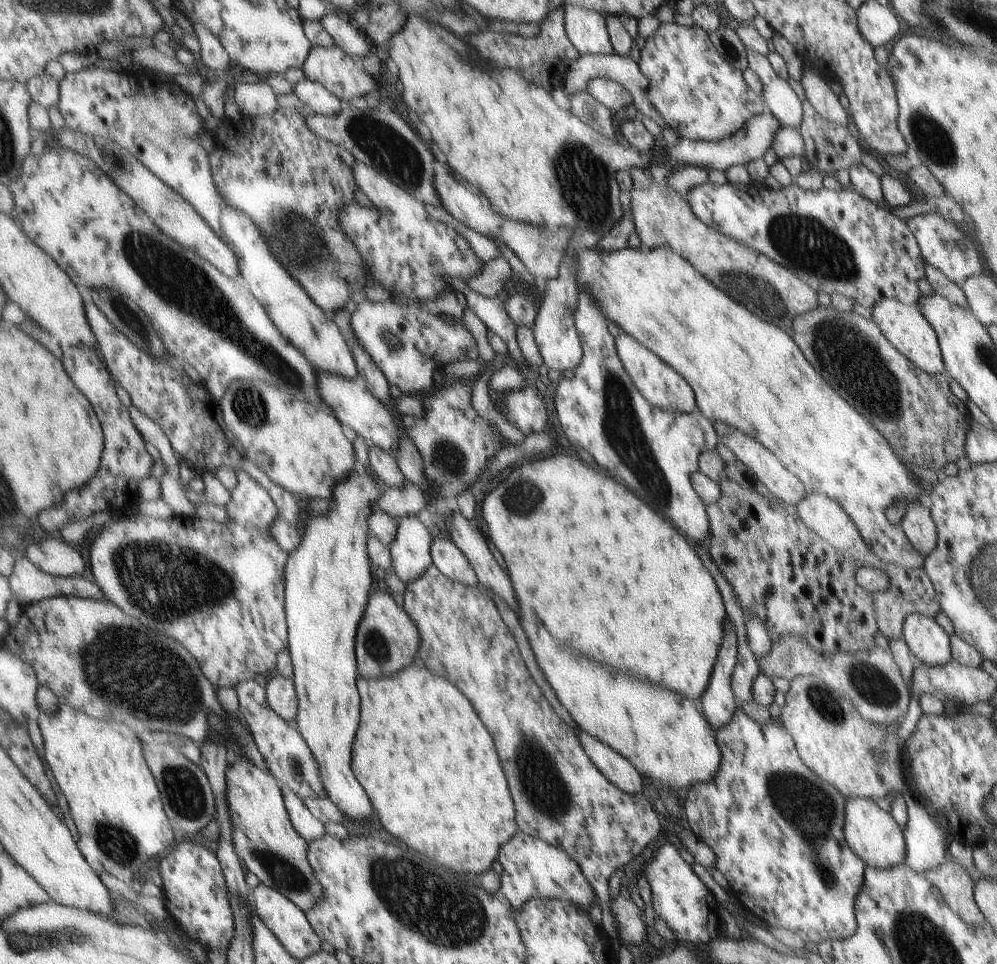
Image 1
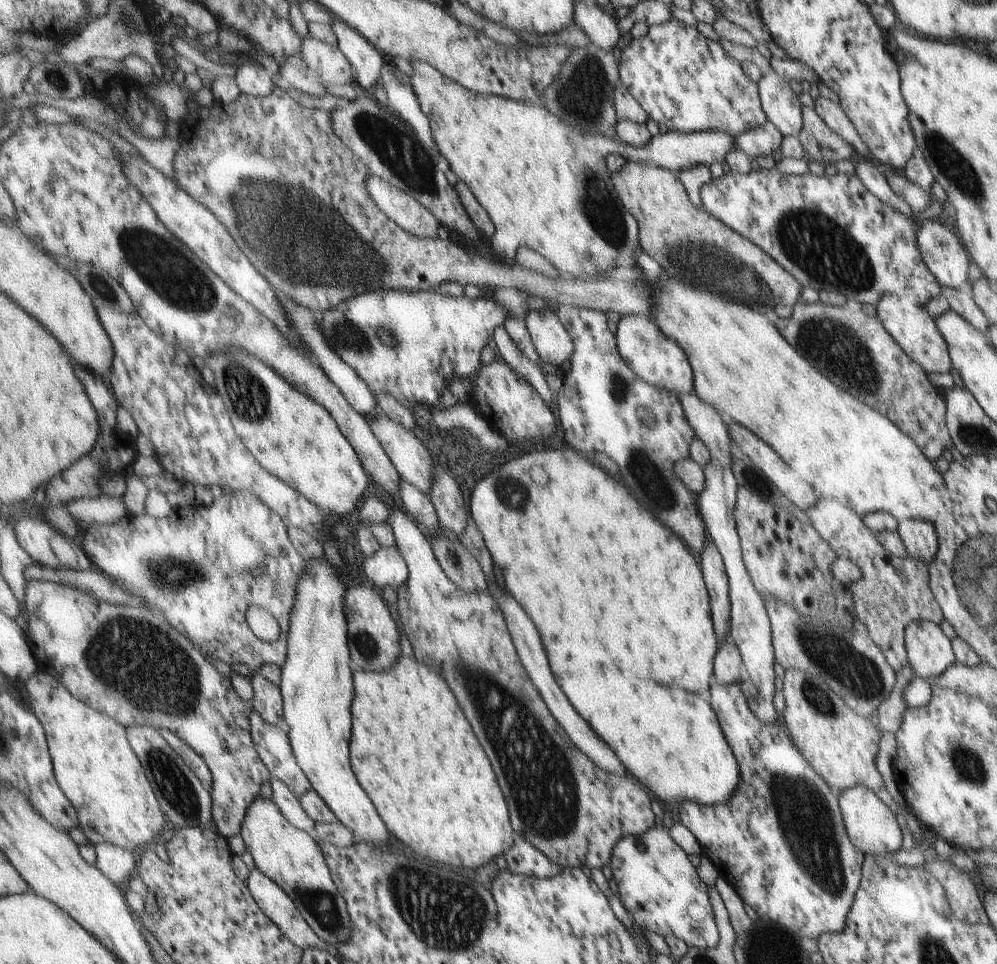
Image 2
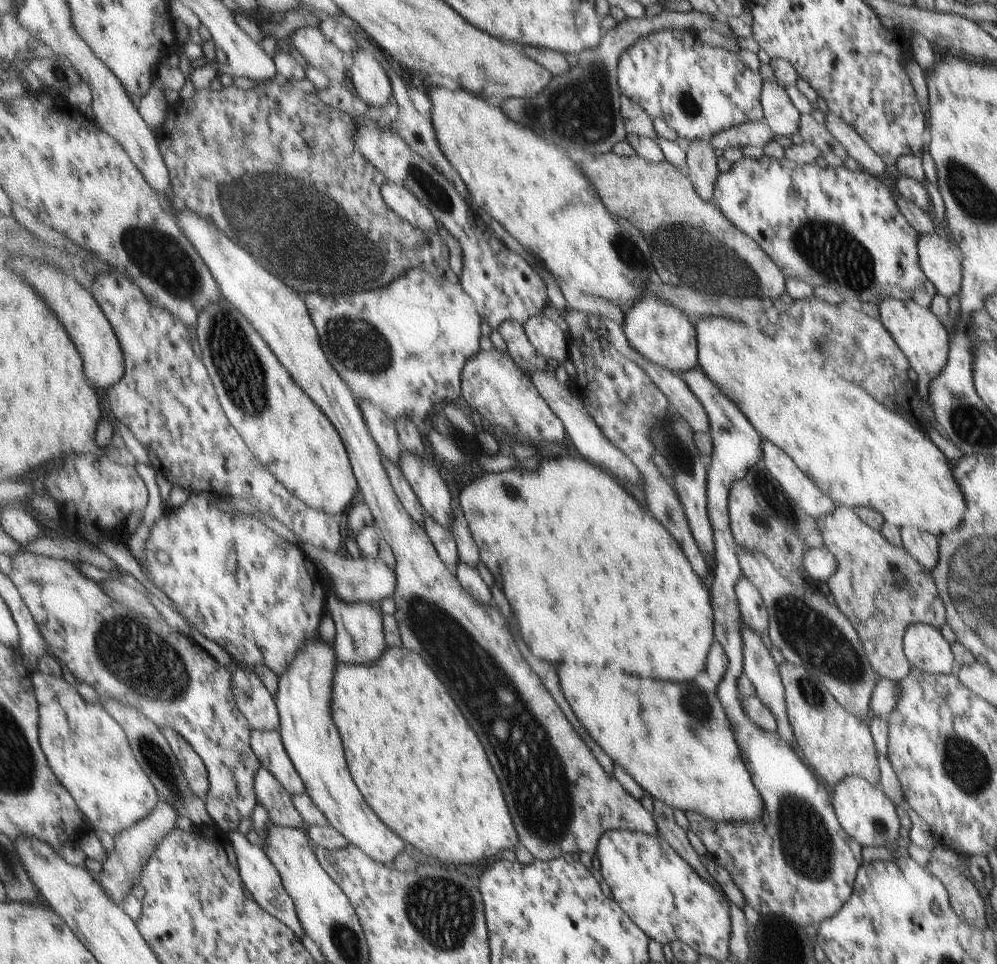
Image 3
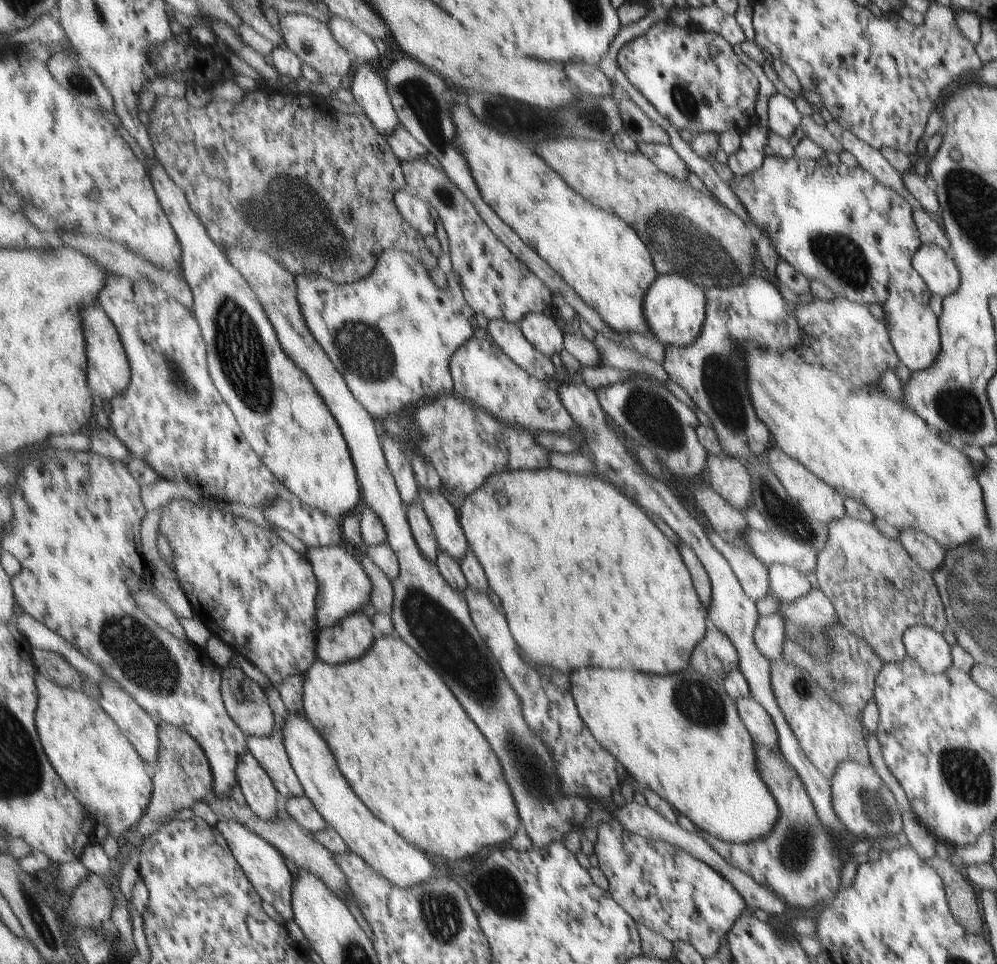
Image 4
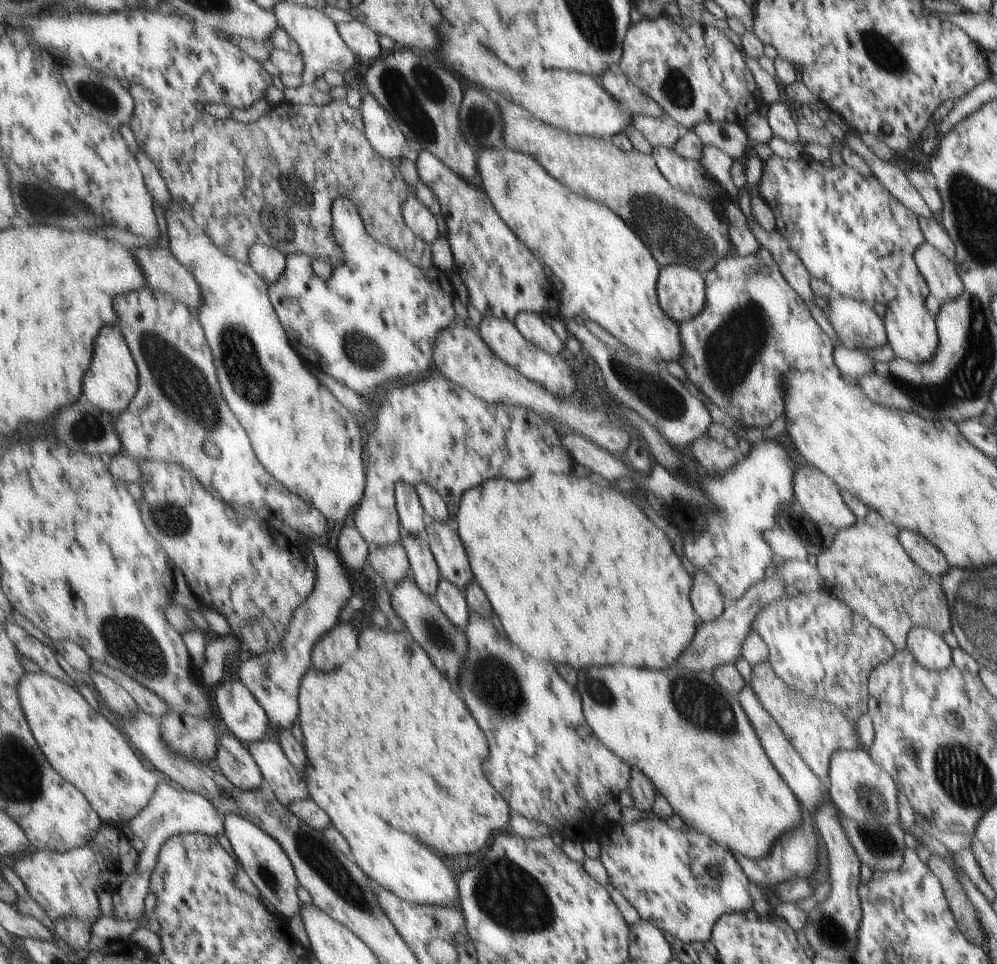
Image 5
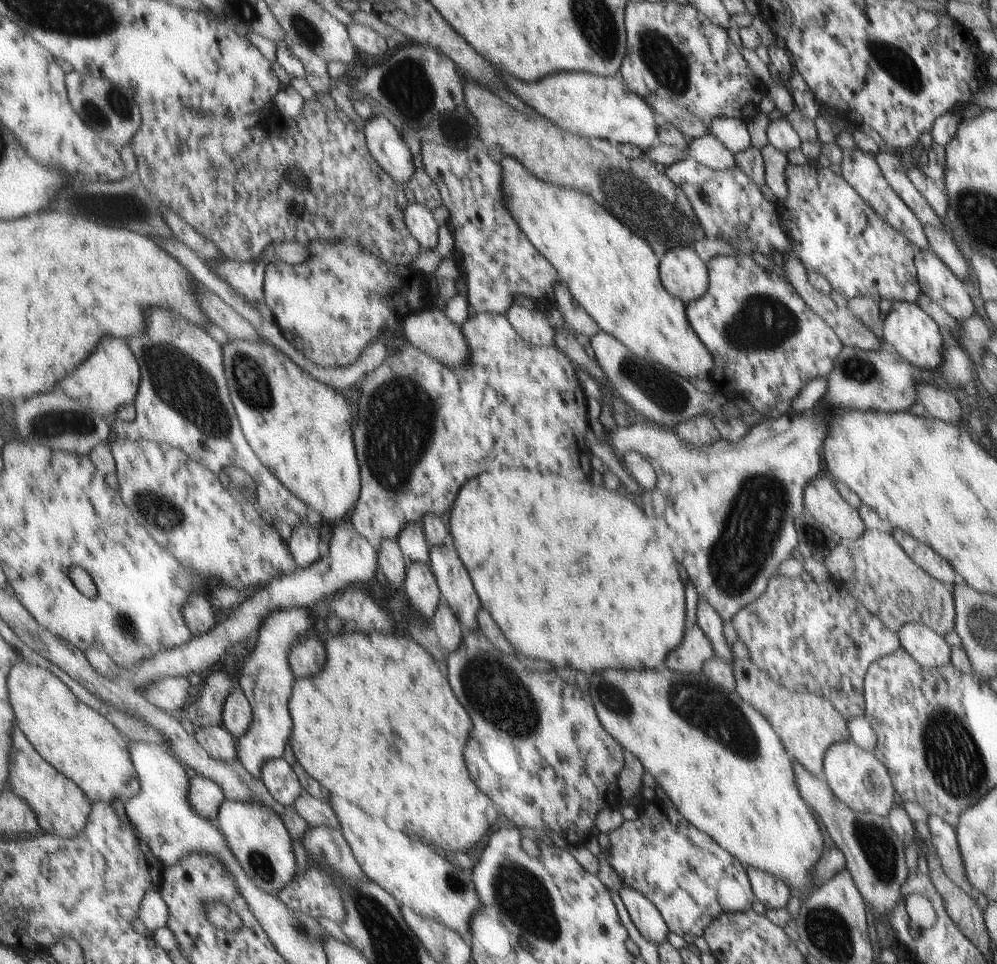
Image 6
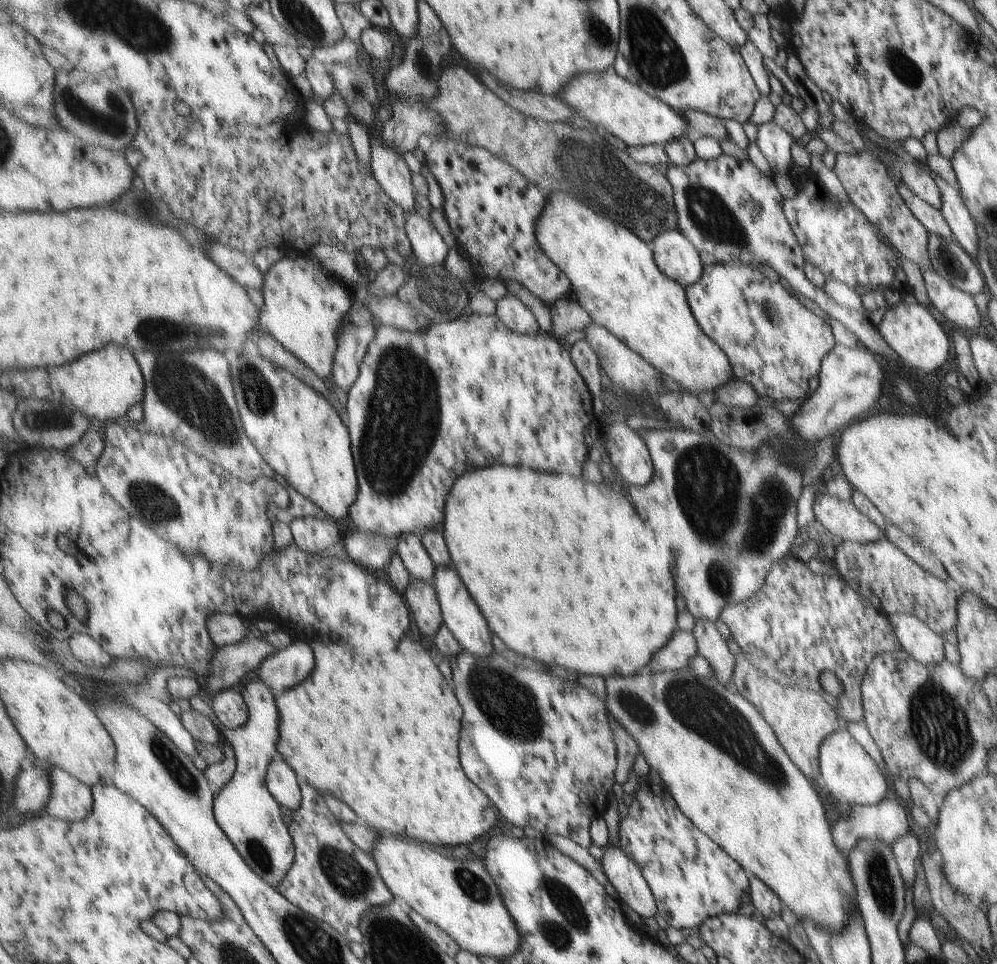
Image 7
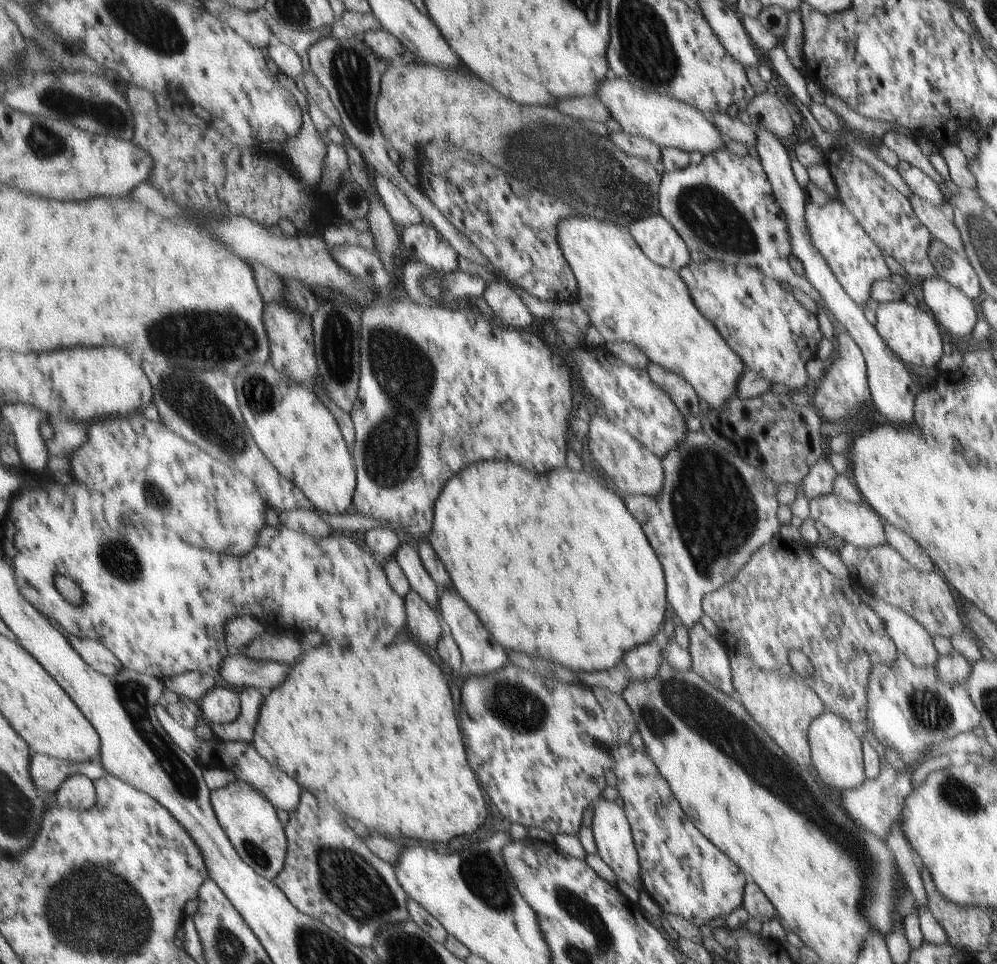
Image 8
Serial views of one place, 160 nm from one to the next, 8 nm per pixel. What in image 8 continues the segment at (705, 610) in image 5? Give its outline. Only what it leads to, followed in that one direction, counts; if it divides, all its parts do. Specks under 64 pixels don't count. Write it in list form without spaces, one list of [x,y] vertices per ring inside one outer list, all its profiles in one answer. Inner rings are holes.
[[[697,622],[688,628],[688,649],[692,657],[691,671],[726,695],[734,696],[727,654],[717,639],[712,638]]]

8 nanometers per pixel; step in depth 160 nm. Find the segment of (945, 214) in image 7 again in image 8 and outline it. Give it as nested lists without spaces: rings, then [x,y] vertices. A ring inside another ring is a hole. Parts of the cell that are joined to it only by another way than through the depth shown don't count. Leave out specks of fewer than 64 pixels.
[[[887,133],[882,136],[881,140],[884,145],[887,145],[897,155],[899,161],[908,162],[909,165],[917,167],[929,176],[929,178],[932,178],[938,184],[944,200],[948,203],[950,202],[950,195],[947,193],[947,189],[945,189],[944,180],[933,169],[933,166],[929,163],[929,159],[921,154],[915,137]]]

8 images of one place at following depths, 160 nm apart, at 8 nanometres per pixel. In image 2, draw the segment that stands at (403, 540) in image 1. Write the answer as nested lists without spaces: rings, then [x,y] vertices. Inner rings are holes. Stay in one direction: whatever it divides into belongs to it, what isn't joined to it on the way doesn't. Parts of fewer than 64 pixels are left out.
[[[397,545],[382,547],[375,556],[365,557],[364,566],[367,578],[381,590],[387,587],[398,589],[410,577],[407,561]]]

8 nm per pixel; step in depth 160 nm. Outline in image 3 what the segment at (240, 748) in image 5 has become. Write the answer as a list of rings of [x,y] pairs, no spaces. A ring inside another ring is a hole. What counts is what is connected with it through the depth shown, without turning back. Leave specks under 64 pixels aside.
[[[261,767],[256,776],[258,802],[269,814],[269,820],[286,827],[308,828],[304,816],[297,810],[290,792],[267,768]]]

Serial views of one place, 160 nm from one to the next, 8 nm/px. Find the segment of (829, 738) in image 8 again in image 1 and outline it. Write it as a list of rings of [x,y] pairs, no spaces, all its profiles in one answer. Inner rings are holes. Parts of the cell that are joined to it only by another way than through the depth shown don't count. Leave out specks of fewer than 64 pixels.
[[[865,797],[850,798],[845,801],[845,842],[851,852],[861,859],[866,867],[890,869],[903,862],[907,848],[903,848],[904,836],[893,818],[883,812],[871,799]]]

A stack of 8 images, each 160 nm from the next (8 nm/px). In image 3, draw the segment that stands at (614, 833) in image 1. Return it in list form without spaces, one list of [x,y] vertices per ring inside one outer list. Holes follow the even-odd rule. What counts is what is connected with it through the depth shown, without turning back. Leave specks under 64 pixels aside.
[[[175,197],[175,205],[171,206],[170,210],[197,252],[200,252],[202,259],[208,264],[213,276],[216,277],[224,298],[240,309],[257,332],[264,336],[285,368],[293,372],[293,378],[301,384],[301,388],[305,388],[305,392],[309,392],[309,396],[313,396],[313,400],[319,408],[324,409],[329,420],[332,420],[343,437],[364,501],[374,514],[375,526],[389,542],[396,556],[394,569],[398,583],[394,596],[397,612],[394,615],[401,629],[402,645],[417,654],[425,654],[431,664],[437,664],[431,668],[437,672],[437,676],[441,676],[441,680],[445,680],[445,686],[449,688],[449,692],[453,692],[453,698],[457,700],[457,704],[461,704],[465,714],[469,714],[469,722],[473,724],[475,732],[481,736],[481,742],[485,744],[485,750],[489,752],[489,760],[497,772],[521,844],[535,858],[550,861],[572,852],[573,854],[585,852],[593,856],[599,838],[605,832],[615,829],[659,836],[659,830],[653,824],[654,818],[643,810],[637,798],[601,769],[591,750],[575,733],[573,724],[567,720],[561,706],[553,700],[553,696],[545,688],[539,674],[523,658],[517,646],[517,640],[511,634],[509,622],[501,614],[501,610],[494,602],[481,602],[465,590],[455,572],[441,558],[426,528],[413,518],[401,502],[400,496],[397,496],[391,477],[388,475],[387,466],[383,462],[382,452],[368,428],[359,400],[328,359],[321,344],[320,333],[312,321],[306,302],[303,302],[298,292],[284,280],[265,268],[259,260],[255,260],[246,249],[235,244],[215,225],[213,220],[209,220],[209,217],[203,218],[195,214],[193,210],[183,206],[177,197]],[[483,660],[489,660],[489,664]],[[499,682],[505,682],[505,688]],[[483,710],[495,716],[475,716]],[[497,726],[505,728],[501,732],[505,732],[507,736],[499,736]]]

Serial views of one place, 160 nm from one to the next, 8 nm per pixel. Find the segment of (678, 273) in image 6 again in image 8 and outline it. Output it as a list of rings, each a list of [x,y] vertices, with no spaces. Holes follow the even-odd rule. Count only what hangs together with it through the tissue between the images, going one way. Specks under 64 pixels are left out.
[[[660,214],[650,215],[643,220],[633,221],[627,226],[633,240],[657,260],[662,267],[675,272],[687,266],[689,252],[685,248],[685,240]]]

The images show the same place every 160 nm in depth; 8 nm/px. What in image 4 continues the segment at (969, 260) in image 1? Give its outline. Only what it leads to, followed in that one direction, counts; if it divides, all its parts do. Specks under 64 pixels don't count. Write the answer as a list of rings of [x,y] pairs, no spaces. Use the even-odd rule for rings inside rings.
[[[921,243],[912,256],[912,267],[924,279],[928,291],[941,298],[955,293],[958,269],[955,265],[953,258],[936,244]]]

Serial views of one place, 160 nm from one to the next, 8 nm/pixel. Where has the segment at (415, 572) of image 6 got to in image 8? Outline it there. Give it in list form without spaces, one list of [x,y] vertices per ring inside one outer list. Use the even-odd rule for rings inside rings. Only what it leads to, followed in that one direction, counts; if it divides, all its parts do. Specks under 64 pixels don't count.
[[[415,590],[405,600],[409,635],[414,636],[421,644],[436,648],[443,634],[441,612]]]

